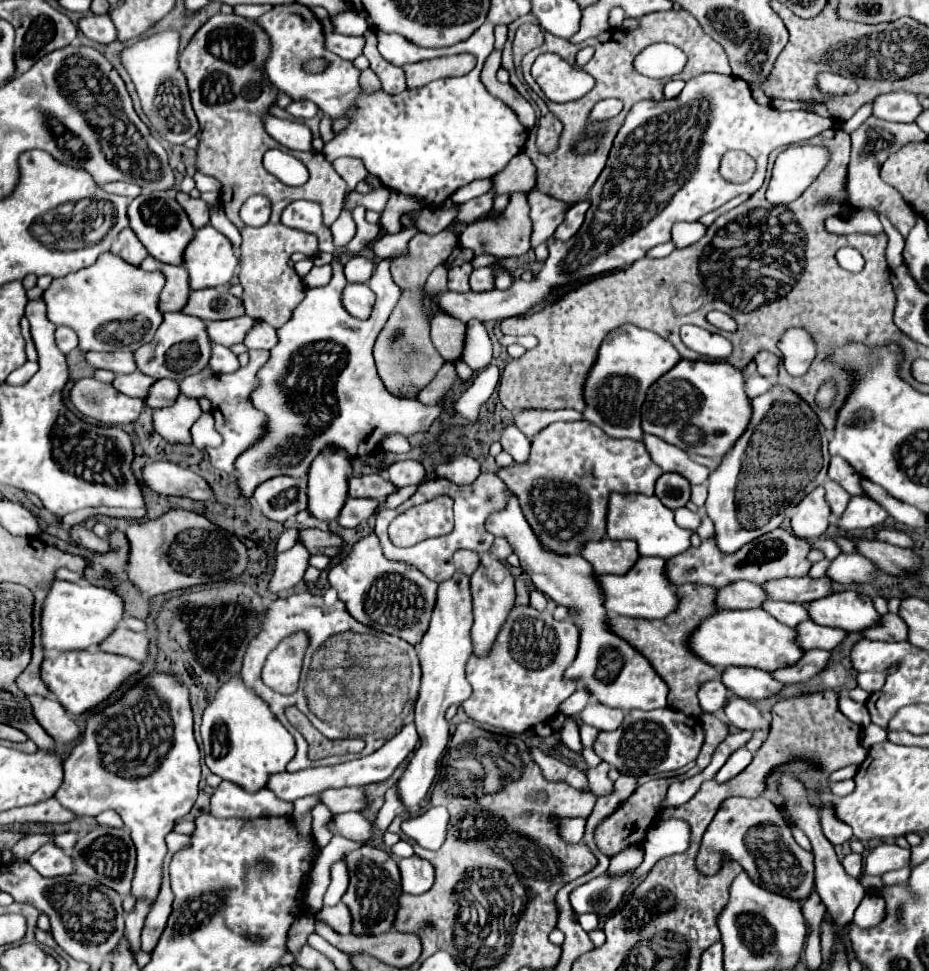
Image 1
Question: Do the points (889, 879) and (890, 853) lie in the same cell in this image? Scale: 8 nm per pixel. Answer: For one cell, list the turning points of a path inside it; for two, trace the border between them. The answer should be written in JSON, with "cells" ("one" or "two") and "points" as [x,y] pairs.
{"cells":"two","points":[[881,877],[883,874],[895,870],[900,870],[901,868],[910,867]]}

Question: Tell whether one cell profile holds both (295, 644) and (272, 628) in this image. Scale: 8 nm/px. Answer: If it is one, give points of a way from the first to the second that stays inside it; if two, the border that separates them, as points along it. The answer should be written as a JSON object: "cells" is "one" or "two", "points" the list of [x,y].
{"cells":"two","points":[[299,685],[298,690],[292,694],[275,692],[263,682],[262,669],[268,655],[291,634],[304,633],[308,637],[308,646],[304,655]]}

